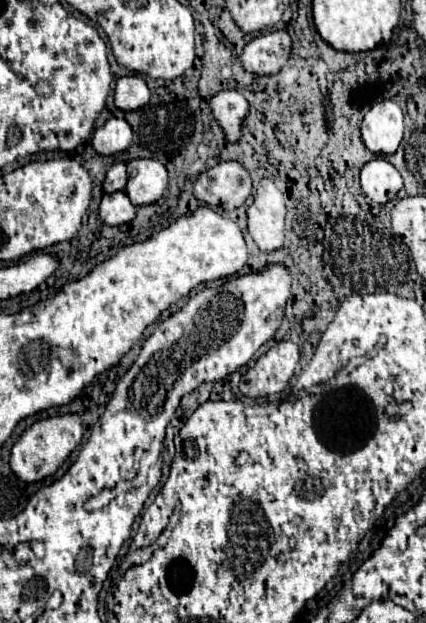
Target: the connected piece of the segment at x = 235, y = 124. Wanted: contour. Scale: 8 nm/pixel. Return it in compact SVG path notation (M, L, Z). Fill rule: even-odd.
M219 91L209 99L211 113L229 143L237 143L243 135L243 121L249 115L249 103L239 91Z

